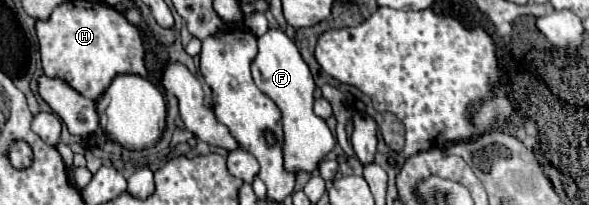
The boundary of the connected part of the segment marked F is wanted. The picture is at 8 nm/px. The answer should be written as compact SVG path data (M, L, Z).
M267 30L259 36L259 54L251 64L257 88L267 94L283 112L283 162L289 172L315 172L319 162L335 148L337 140L327 128L325 120L313 112L315 80L309 66L303 62L297 46L281 30Z

